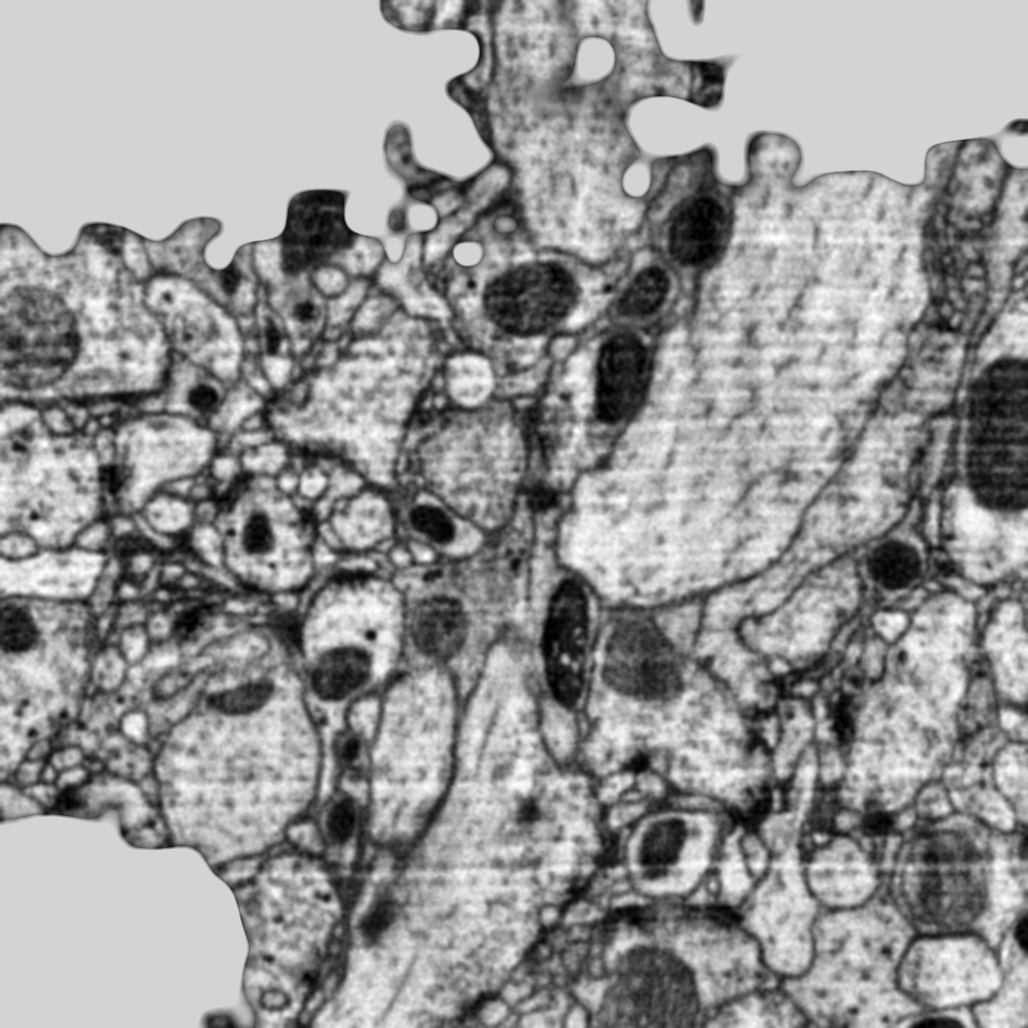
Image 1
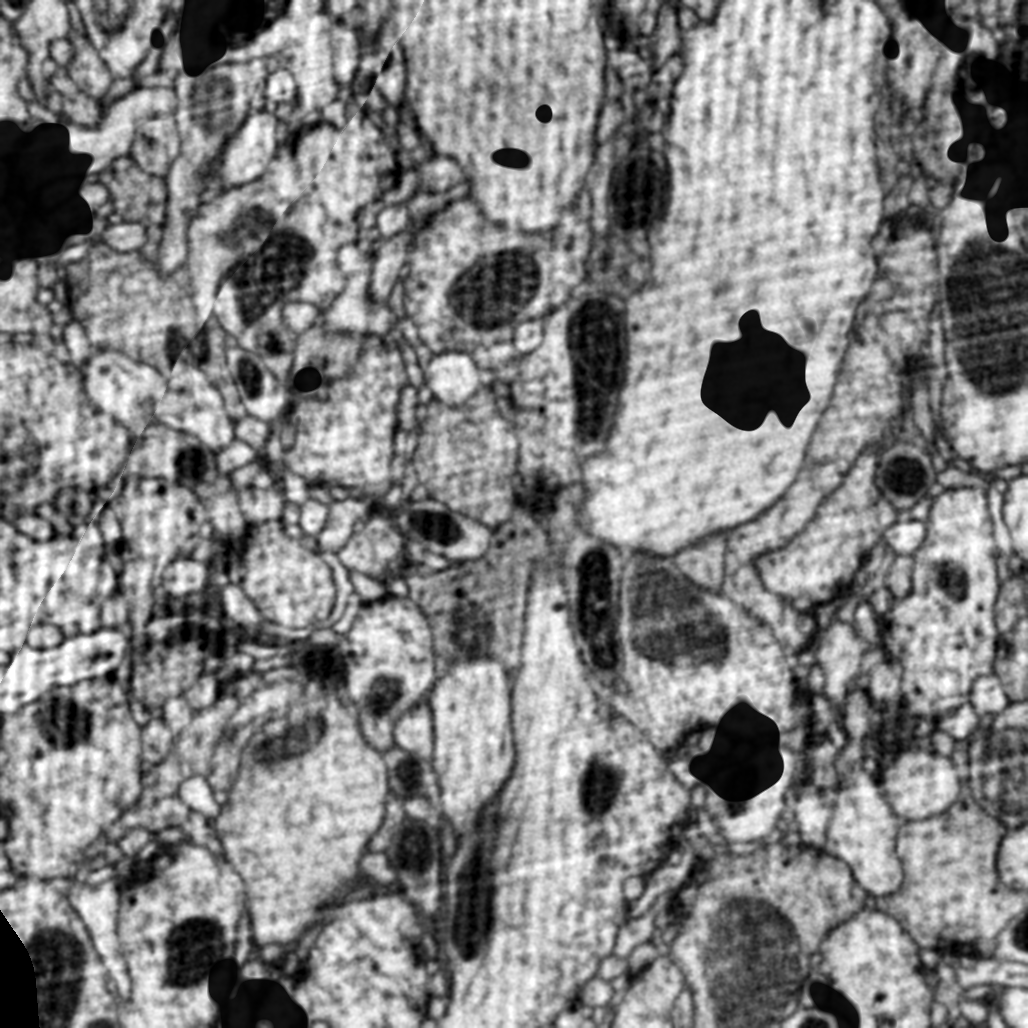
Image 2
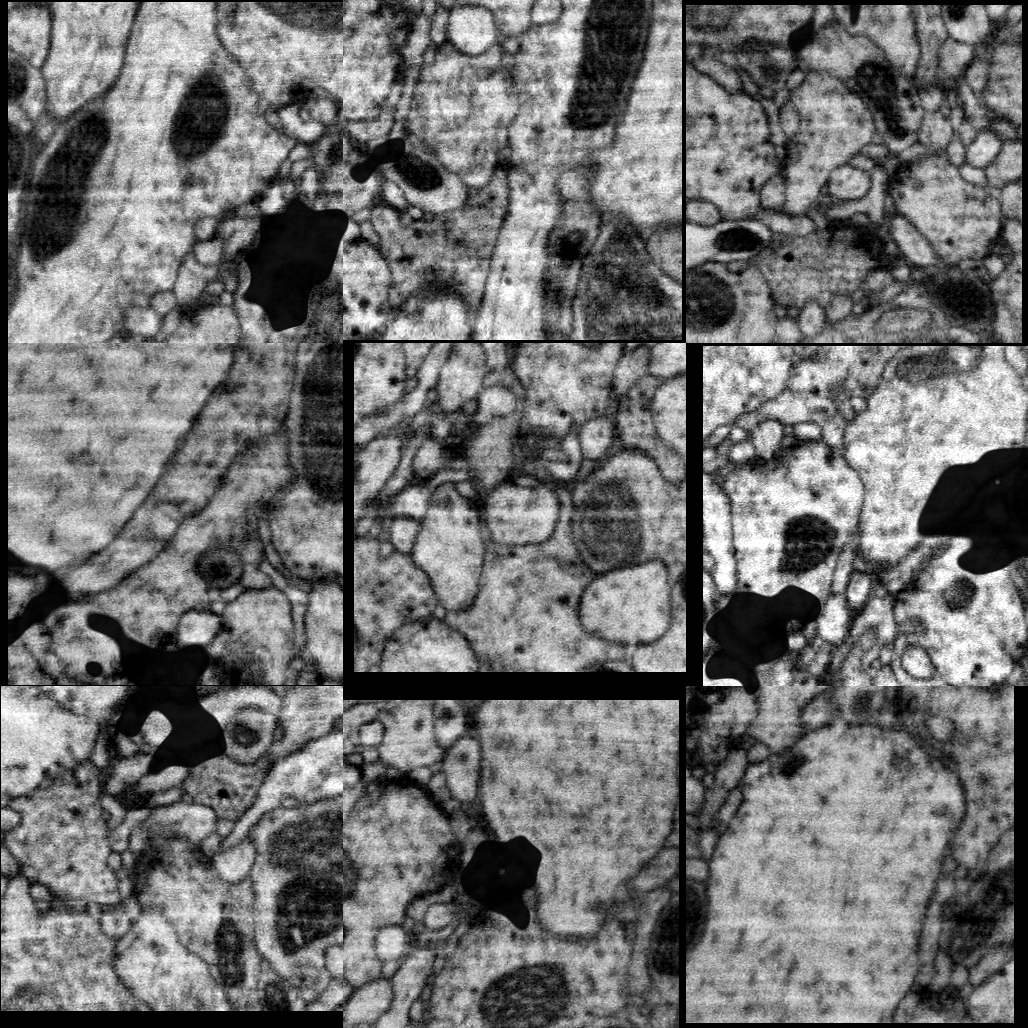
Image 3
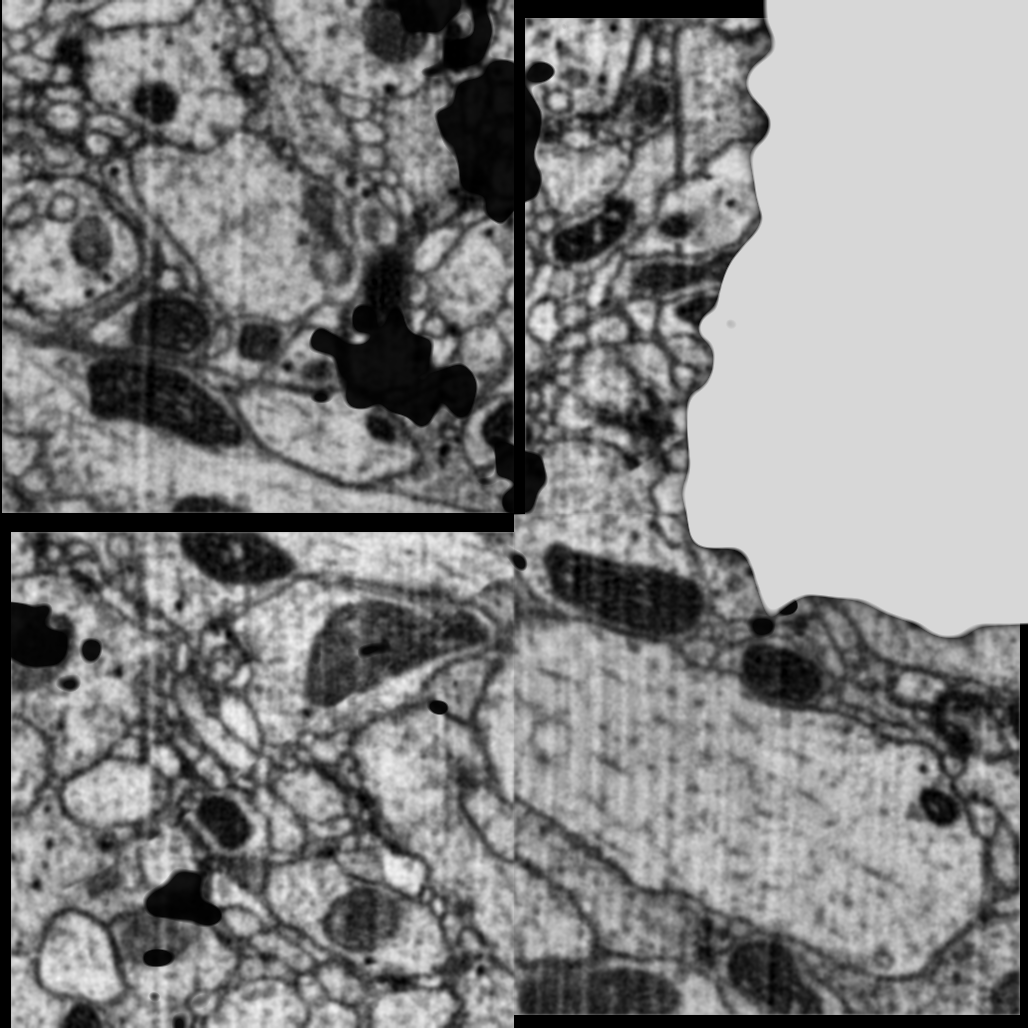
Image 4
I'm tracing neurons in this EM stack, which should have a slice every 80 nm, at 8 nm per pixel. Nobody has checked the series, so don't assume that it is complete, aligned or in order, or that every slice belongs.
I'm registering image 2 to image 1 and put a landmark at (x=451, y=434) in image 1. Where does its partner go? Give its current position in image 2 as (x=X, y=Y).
(x=443, y=437)

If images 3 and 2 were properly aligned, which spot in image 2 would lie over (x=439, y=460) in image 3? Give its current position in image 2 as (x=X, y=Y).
(x=835, y=746)

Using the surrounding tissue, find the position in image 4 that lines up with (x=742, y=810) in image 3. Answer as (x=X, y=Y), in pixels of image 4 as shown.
(x=891, y=750)

